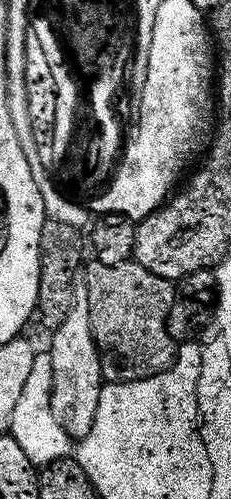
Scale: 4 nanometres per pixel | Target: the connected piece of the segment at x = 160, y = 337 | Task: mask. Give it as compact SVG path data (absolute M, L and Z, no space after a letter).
M134 259L112 265L92 260L90 264L86 266L85 288L104 382L140 381L169 369L177 356L177 343L167 330L167 316L175 302L176 286L149 271L149 267L141 267Z

